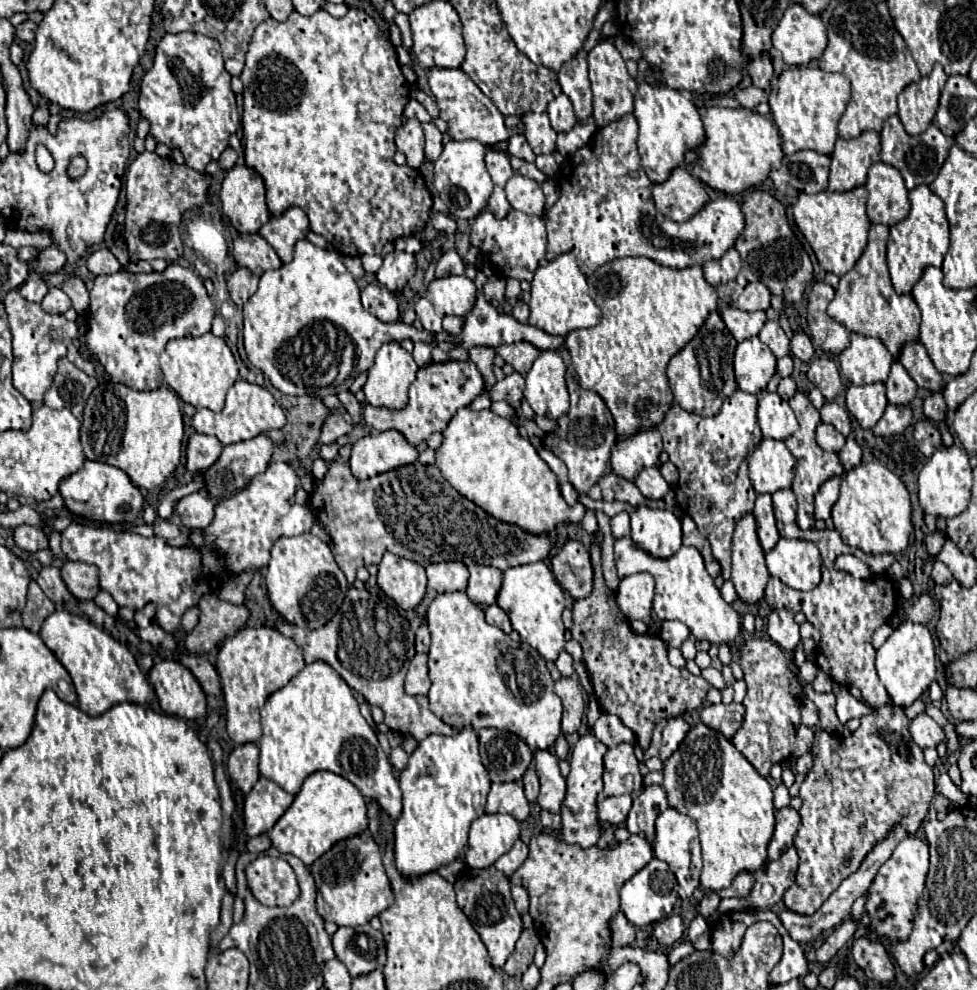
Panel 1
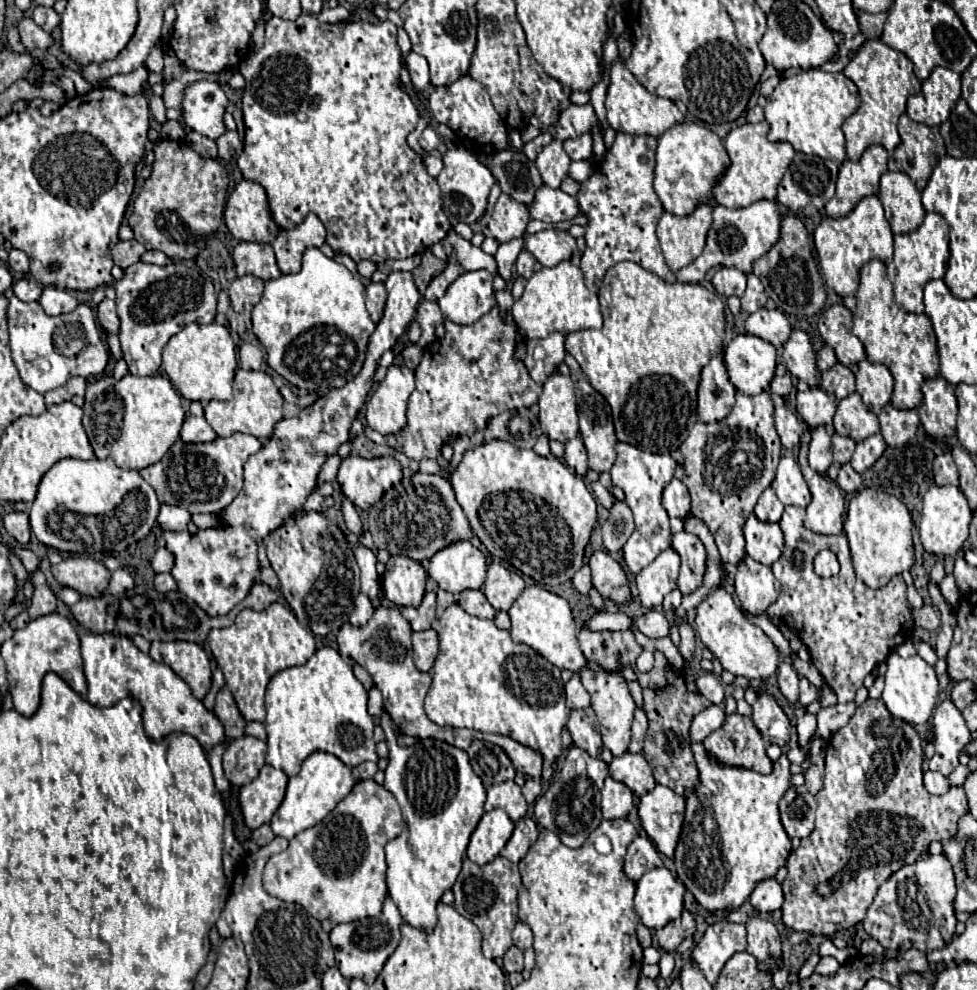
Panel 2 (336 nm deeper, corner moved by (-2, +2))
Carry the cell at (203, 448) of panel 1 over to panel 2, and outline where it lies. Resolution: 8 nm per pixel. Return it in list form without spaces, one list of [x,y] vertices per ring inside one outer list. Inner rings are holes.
[[[188,416],[180,430],[180,438],[184,442],[212,442],[216,438],[216,432],[210,428],[206,418]]]

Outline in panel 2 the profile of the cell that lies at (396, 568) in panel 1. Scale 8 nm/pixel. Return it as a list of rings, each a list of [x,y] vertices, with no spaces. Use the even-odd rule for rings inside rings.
[[[392,556],[386,562],[386,572],[382,576],[384,596],[398,606],[418,606],[424,598],[426,570],[420,562],[408,556]]]

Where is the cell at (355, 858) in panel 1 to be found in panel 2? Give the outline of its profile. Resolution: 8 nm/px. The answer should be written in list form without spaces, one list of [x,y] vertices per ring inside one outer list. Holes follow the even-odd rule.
[[[372,778],[360,780],[322,822],[294,836],[284,852],[268,860],[264,890],[284,902],[300,904],[316,920],[328,918],[332,924],[378,916],[388,894],[384,846],[402,832],[402,826],[394,794]]]

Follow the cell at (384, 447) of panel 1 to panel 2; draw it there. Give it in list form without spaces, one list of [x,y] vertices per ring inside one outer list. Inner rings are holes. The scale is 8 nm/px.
[[[360,456],[344,458],[336,476],[342,494],[362,510],[376,504],[386,490],[400,482],[400,478],[402,470],[396,458],[364,460]]]

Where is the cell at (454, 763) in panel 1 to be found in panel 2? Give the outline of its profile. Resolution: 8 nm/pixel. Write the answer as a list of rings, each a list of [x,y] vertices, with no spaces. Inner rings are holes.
[[[394,740],[388,742],[388,748],[390,762],[384,786],[396,796],[406,822],[402,834],[386,846],[388,892],[404,922],[432,932],[436,904],[456,882],[470,834],[484,814],[486,790],[474,774],[466,752],[442,740],[418,740],[410,748],[400,748]]]

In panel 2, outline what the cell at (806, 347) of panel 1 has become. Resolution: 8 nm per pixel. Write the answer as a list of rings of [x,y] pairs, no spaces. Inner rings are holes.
[[[824,346],[824,348],[818,352],[818,368],[820,368],[820,372],[832,368],[836,362],[838,362],[838,360],[836,360],[836,354],[834,354],[834,350],[832,350],[830,346]]]

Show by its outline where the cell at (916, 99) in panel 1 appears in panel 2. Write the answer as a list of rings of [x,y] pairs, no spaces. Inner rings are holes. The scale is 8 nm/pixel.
[[[934,68],[922,84],[922,92],[908,98],[906,114],[926,126],[940,126],[956,108],[958,98],[960,74],[950,68]]]

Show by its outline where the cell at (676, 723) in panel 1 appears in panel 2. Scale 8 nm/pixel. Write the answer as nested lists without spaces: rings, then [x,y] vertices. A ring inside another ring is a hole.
[[[710,706],[702,710],[694,720],[690,728],[692,742],[702,742],[706,736],[710,736],[714,730],[718,730],[726,720],[726,712],[720,706]]]

